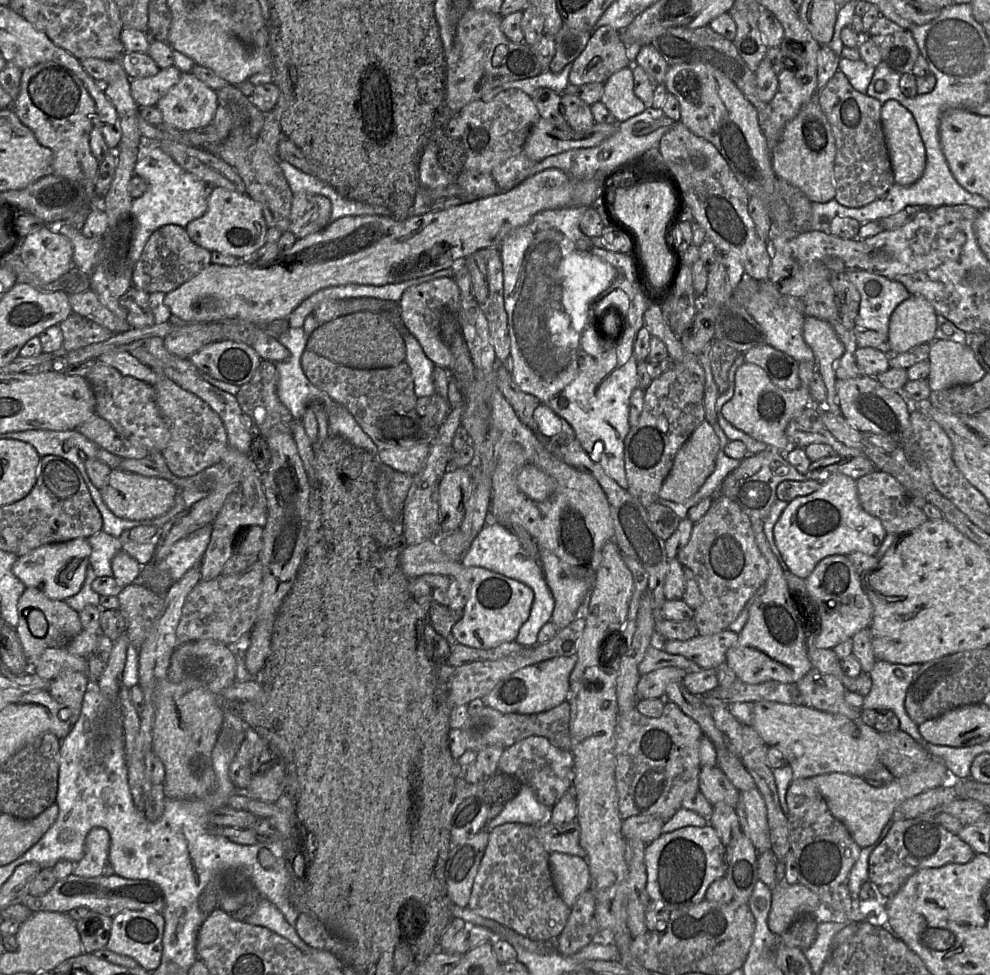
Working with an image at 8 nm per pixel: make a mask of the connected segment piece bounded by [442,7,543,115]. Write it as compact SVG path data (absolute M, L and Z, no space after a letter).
M468 8L456 23L452 49L447 54L447 94L443 111L458 114L470 102L503 84L532 78L543 72L533 49L525 42L510 41L501 27L502 16L488 10Z

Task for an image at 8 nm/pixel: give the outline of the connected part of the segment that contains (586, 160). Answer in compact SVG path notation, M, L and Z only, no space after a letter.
M647 107L642 113L637 114L626 121L619 123L617 131L608 139L597 146L590 148L578 148L555 154L536 163L530 170L530 177L549 168L557 168L567 173L574 182L582 181L586 178L600 178L605 171L611 170L617 165L638 157L646 152L657 152L663 135L671 126L662 126L651 131L644 136L634 135L634 125L637 122L651 123L665 116L662 109Z

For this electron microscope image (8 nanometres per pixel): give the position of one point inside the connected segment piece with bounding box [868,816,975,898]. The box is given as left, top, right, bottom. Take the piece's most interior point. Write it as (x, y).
(910, 845)

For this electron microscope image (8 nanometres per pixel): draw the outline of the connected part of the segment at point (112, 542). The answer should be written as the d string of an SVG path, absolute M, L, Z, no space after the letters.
M101 530L88 537L88 542L91 546L89 566L93 568L96 576L113 577L111 562L122 548L119 539Z

